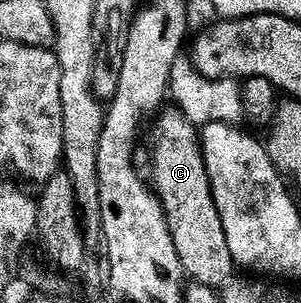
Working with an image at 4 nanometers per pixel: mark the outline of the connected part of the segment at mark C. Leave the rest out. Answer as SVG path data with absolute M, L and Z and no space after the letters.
M166 107L153 118L154 181L152 188L168 223L183 274L200 285L221 287L235 276L236 266L224 239L224 227L212 199L202 158L200 133L177 107Z

